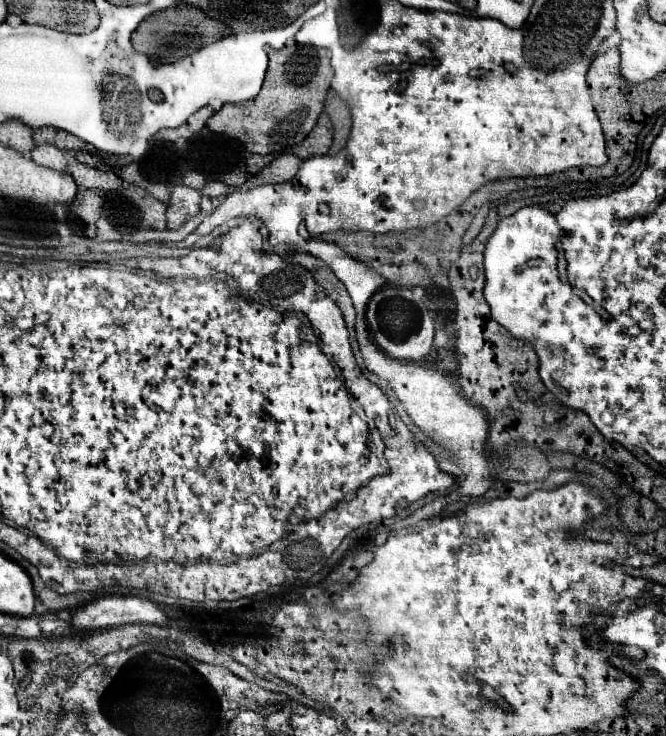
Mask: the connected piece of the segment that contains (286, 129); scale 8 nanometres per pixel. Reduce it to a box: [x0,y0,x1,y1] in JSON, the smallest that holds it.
[207,46,333,156]

